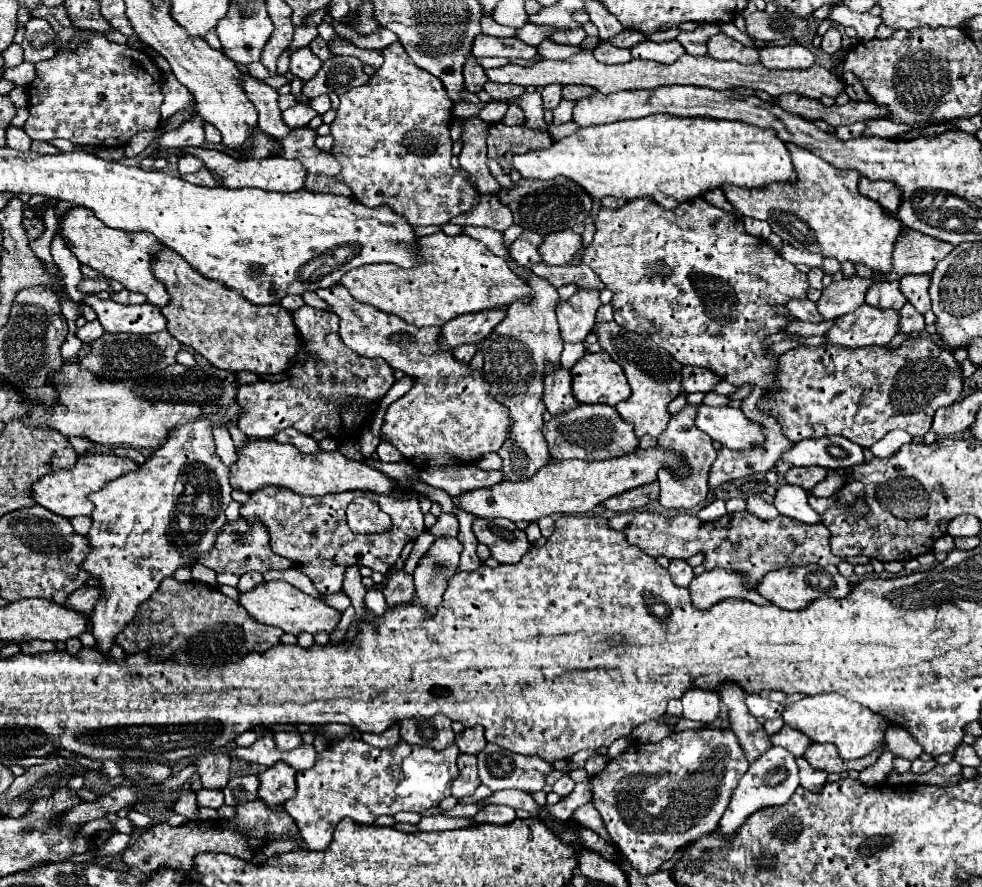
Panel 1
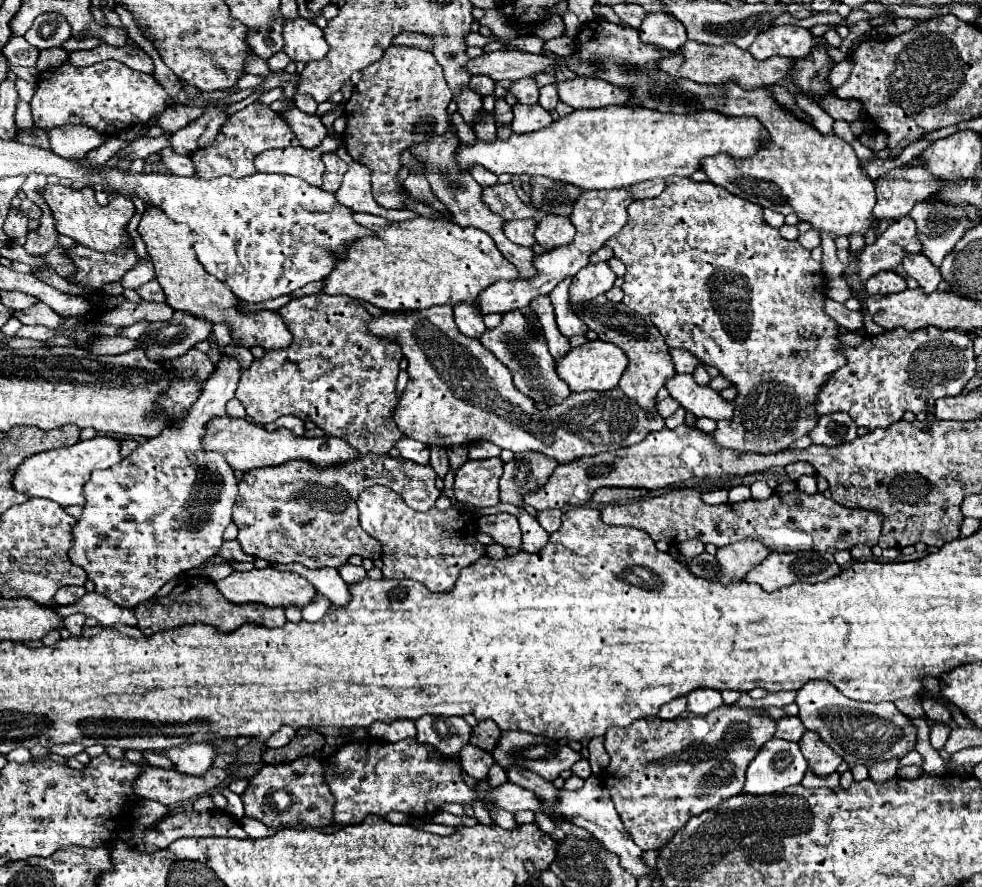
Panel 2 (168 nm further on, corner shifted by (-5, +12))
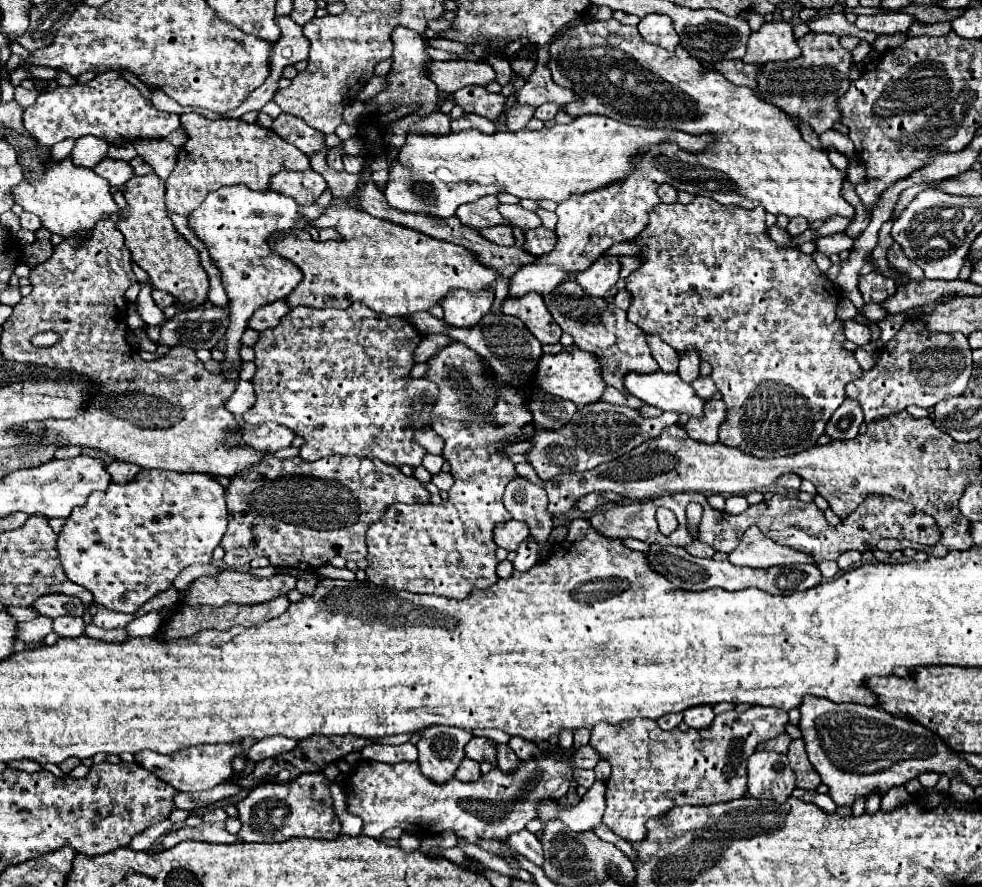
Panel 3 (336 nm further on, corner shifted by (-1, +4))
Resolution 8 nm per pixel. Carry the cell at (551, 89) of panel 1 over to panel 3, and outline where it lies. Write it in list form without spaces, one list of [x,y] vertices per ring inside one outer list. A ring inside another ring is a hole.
[[[552,102],[542,104],[542,106],[536,108],[536,118],[538,118],[538,120],[544,120],[544,122],[546,122],[546,120],[552,120],[558,110],[560,110],[560,108],[558,108],[556,104],[552,104]]]

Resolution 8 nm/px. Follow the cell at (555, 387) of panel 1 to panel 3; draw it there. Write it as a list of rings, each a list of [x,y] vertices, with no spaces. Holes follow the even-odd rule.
[[[535,292],[521,298],[506,296],[502,302],[502,314],[520,318],[524,325],[542,344],[560,342],[562,328],[554,321],[552,314],[546,310],[543,297]]]

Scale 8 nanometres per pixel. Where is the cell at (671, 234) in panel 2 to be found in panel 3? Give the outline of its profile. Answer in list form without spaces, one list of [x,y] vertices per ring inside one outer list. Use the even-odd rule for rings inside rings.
[[[696,196],[690,204],[658,204],[652,210],[648,228],[644,228],[642,236],[632,240],[632,244],[642,248],[644,264],[632,272],[626,280],[626,288],[632,292],[632,306],[628,308],[628,320],[632,320],[636,326],[640,326],[644,332],[656,332],[666,344],[670,344],[674,350],[682,352],[684,348],[698,348],[700,360],[706,360],[712,366],[712,380],[716,388],[722,394],[722,400],[728,408],[728,420],[724,422],[724,428],[720,428],[720,442],[732,448],[744,448],[748,454],[758,458],[776,458],[776,456],[788,456],[798,454],[802,450],[808,450],[816,446],[816,440],[824,434],[826,422],[830,420],[832,412],[846,400],[846,384],[856,380],[862,374],[860,364],[856,362],[854,354],[844,348],[846,336],[844,336],[844,322],[838,320],[836,308],[838,308],[838,290],[836,286],[826,278],[824,272],[818,270],[812,256],[802,254],[796,248],[784,248],[778,246],[768,234],[764,224],[764,208],[740,208],[740,206],[724,206],[716,200],[708,200],[706,196]]]

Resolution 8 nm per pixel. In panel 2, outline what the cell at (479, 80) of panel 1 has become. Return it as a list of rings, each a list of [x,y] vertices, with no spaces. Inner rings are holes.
[[[472,76],[470,78],[470,88],[482,96],[494,92],[494,82],[488,80],[488,76]]]

